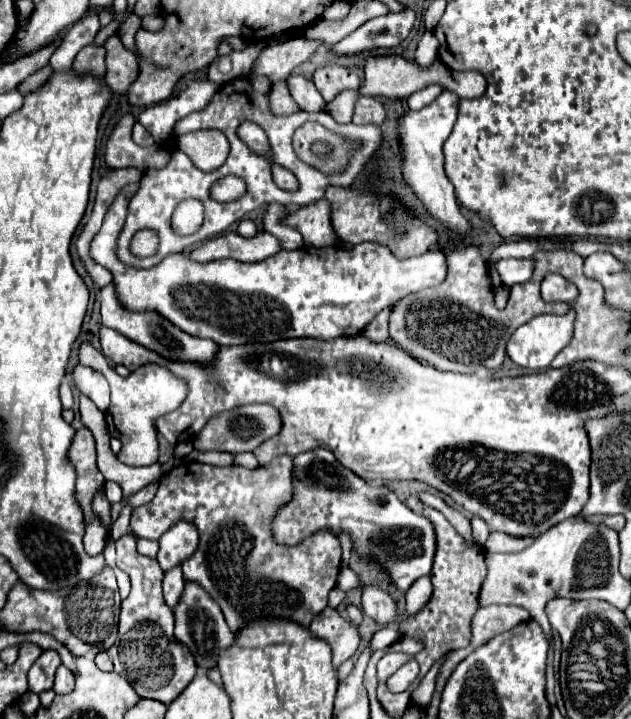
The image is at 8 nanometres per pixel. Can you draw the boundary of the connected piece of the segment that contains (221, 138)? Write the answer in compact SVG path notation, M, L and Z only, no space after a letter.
M197 130L181 136L181 152L185 152L199 170L211 172L227 160L229 142L221 130Z

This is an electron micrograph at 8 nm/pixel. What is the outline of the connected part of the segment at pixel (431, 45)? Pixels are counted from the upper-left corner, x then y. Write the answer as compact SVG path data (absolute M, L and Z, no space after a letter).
M425 34L418 43L415 51L415 62L420 66L427 67L435 60L437 56L437 40L433 34Z

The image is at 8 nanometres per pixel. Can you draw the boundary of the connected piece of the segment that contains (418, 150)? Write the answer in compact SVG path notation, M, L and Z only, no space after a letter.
M443 90L443 94L437 96L429 106L417 112L409 110L399 120L399 140L401 140L401 150L403 150L403 176L409 182L409 186L423 200L431 216L439 218L453 232L463 234L469 230L469 222L459 212L453 184L447 178L445 168L443 168L443 142L449 138L453 130L457 112L459 112L459 96Z

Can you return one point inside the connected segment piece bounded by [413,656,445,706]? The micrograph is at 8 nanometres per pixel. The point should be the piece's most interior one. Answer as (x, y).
(424, 693)

